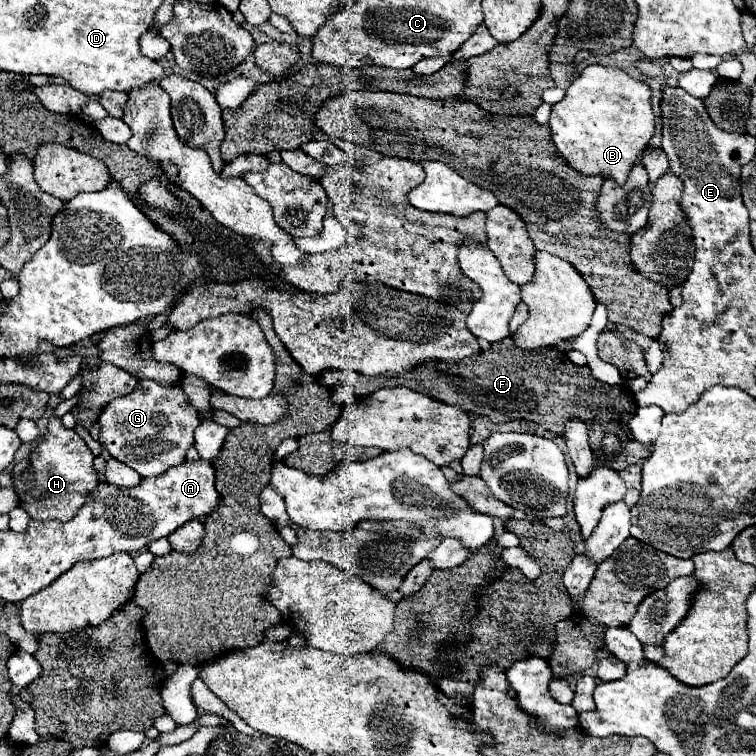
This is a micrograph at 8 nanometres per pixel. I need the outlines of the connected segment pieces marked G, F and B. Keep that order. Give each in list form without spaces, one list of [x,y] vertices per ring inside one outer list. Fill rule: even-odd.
[[[140,379],[132,393],[104,407],[100,423],[104,425],[104,433],[100,433],[98,441],[110,457],[132,467],[142,477],[156,477],[186,461],[184,457],[194,445],[194,429],[200,425],[200,417],[180,385],[166,387],[152,379]]]
[[[512,337],[492,345],[488,351],[482,351],[478,357],[468,357],[460,363],[426,363],[408,371],[406,377],[388,379],[388,377],[364,377],[344,371],[328,371],[322,373],[320,385],[334,387],[350,387],[358,395],[370,395],[380,387],[396,387],[406,385],[410,389],[430,389],[434,397],[440,401],[458,407],[468,413],[484,415],[494,423],[506,423],[514,419],[526,419],[538,423],[546,431],[564,437],[566,423],[570,419],[580,419],[588,425],[590,447],[594,455],[602,457],[602,437],[604,433],[612,433],[620,439],[622,451],[612,457],[608,463],[610,469],[624,469],[632,463],[638,463],[650,455],[650,449],[638,443],[628,427],[628,419],[636,413],[636,399],[628,387],[610,387],[596,377],[592,377],[590,367],[576,367],[564,353],[554,347],[522,351],[516,349]],[[416,377],[416,379],[414,379]]]
[[[588,65],[566,89],[566,97],[552,105],[552,143],[566,165],[586,177],[600,175],[624,185],[630,169],[640,161],[654,135],[650,87],[618,67]]]

